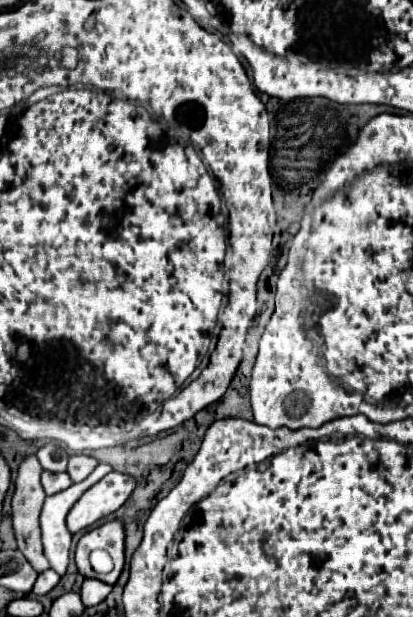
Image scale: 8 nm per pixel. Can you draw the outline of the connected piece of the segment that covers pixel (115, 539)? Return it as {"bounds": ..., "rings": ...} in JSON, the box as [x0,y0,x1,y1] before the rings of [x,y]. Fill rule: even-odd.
{"bounds":[76,519,124,585],"rings":[[[118,519],[102,523],[100,527],[94,527],[80,537],[76,545],[76,567],[78,567],[78,573],[84,575],[86,579],[100,577],[100,581],[108,585],[114,585],[118,581],[120,571],[124,567],[124,527]],[[92,549],[106,549],[110,553],[110,557],[114,559],[114,569],[110,573],[98,575],[92,571],[88,563],[88,553]]]}

